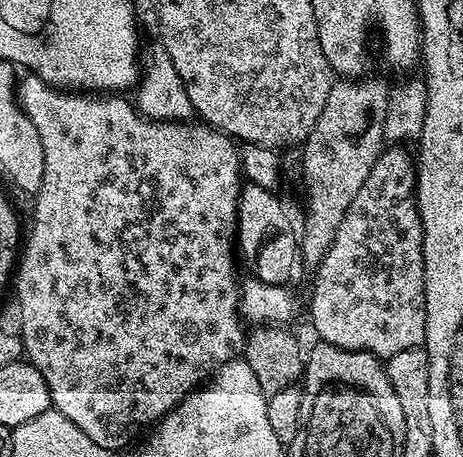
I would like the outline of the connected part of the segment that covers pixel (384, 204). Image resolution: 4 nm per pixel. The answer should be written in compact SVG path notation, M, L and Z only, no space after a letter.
M392 145L380 152L378 161L374 169L370 169L370 177L366 177L366 182L362 184L362 189L350 201L350 209L346 209L346 217L342 217L342 225L334 233L334 241L322 257L320 266L315 268L316 280L312 283L312 327L320 334L319 338L325 343L350 349L351 351L369 351L372 355L377 355L380 360L386 361L394 357L394 353L402 353L402 349L414 349L424 342L426 333L426 293L424 292L424 230L420 220L420 212L416 208L416 170L417 160L400 145Z

